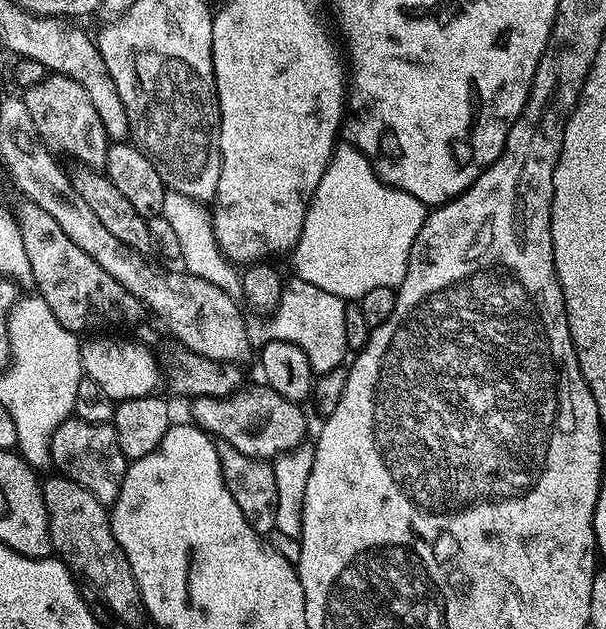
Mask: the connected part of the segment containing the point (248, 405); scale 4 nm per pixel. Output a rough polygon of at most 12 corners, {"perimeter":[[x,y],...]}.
{"perimeter":[[266,384],[197,398],[190,421],[274,460],[308,437],[298,402]]}

